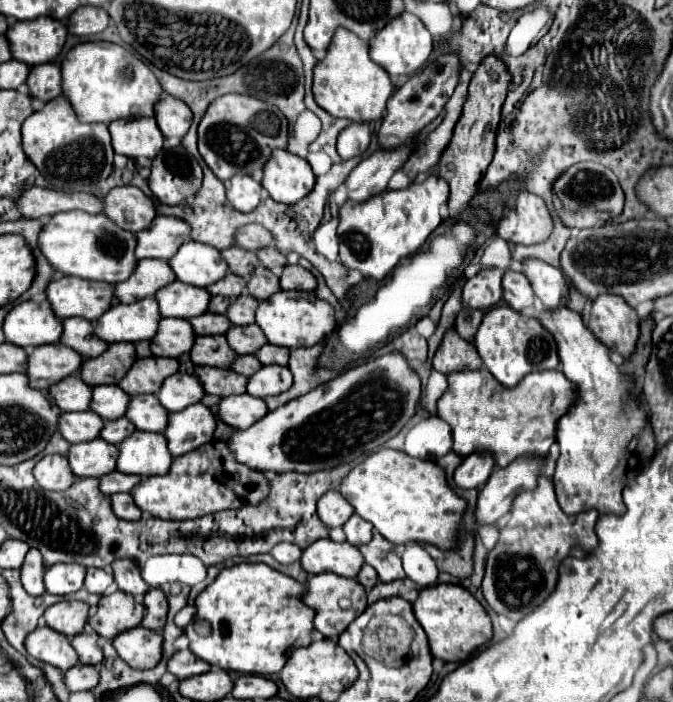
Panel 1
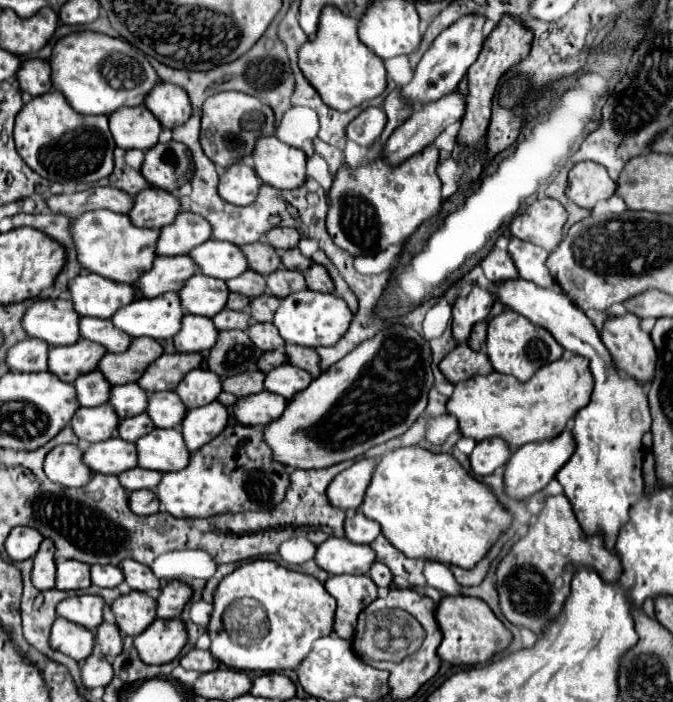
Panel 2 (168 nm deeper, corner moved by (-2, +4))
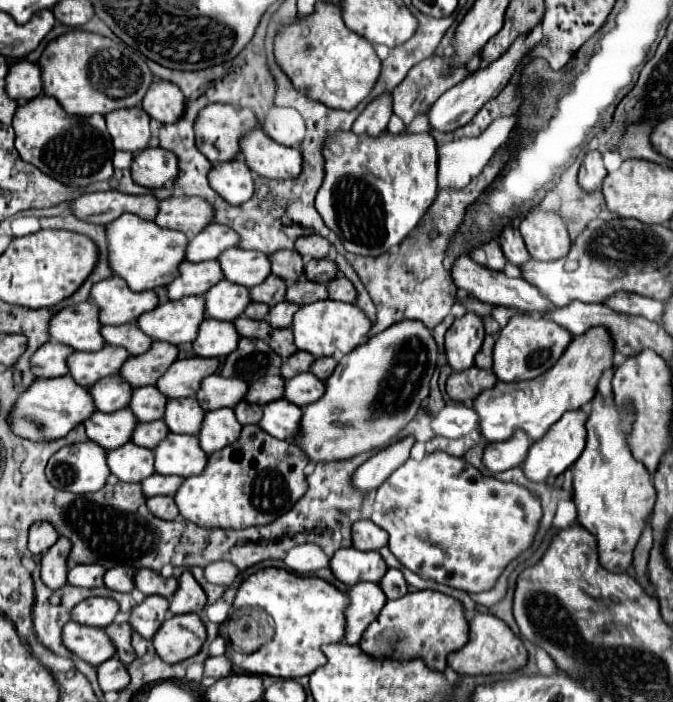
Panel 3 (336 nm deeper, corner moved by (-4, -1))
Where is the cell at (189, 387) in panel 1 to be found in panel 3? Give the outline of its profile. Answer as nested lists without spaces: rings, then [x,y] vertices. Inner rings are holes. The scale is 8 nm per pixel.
[[[211,375],[201,383],[201,389],[197,391],[197,401],[205,411],[215,411],[223,407],[235,407],[245,399],[249,391],[249,383],[227,379],[221,375]]]

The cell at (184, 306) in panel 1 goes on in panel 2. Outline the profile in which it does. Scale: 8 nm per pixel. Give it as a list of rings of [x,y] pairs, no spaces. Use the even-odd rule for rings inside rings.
[[[203,274],[191,276],[185,286],[179,290],[181,306],[189,314],[199,316],[215,316],[215,312],[225,308],[227,302],[227,284],[223,280],[215,280]]]

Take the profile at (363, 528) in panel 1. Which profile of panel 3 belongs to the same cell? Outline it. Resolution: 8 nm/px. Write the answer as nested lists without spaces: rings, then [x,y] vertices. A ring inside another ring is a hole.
[[[369,519],[353,523],[353,547],[361,551],[379,551],[387,545],[387,533]]]

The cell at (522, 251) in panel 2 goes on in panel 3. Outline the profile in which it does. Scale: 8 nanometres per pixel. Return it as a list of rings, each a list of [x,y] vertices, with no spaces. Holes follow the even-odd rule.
[[[505,227],[499,233],[499,245],[501,245],[507,261],[513,263],[515,267],[521,267],[521,265],[525,265],[529,261],[529,253],[525,249],[523,237],[521,237],[517,227]]]

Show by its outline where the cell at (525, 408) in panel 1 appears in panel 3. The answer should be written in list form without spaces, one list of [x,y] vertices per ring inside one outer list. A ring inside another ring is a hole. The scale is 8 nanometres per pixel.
[[[593,327],[581,337],[573,337],[565,353],[559,357],[559,361],[543,375],[519,383],[499,381],[493,389],[481,393],[473,401],[473,409],[481,419],[479,429],[483,437],[489,443],[505,441],[513,435],[517,427],[521,427],[527,431],[527,435],[533,441],[541,439],[549,431],[549,427],[561,419],[565,411],[581,409],[585,403],[589,403],[595,397],[601,375],[613,367],[613,355],[615,351],[609,329]]]

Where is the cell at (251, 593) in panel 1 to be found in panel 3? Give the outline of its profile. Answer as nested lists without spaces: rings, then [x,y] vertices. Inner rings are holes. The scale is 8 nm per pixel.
[[[267,567],[241,583],[235,601],[241,607],[265,609],[275,623],[275,635],[269,645],[263,645],[253,653],[231,653],[233,663],[247,673],[279,679],[311,675],[313,669],[325,665],[327,661],[321,647],[325,643],[339,643],[345,637],[345,609],[349,607],[349,597],[319,577],[299,577],[285,569]]]

